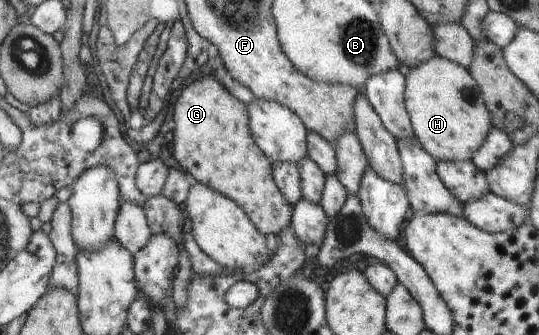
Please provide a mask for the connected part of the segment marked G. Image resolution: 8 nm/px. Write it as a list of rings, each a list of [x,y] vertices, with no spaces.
[[[214,73],[194,80],[178,96],[174,103],[173,120],[176,127],[173,133],[173,156],[184,170],[208,188],[221,192],[225,197],[233,200],[246,213],[252,224],[260,234],[276,235],[283,228],[291,224],[293,206],[288,204],[286,197],[276,186],[273,177],[273,168],[269,158],[254,142],[248,124],[247,106],[230,94],[224,85],[218,82]]]

